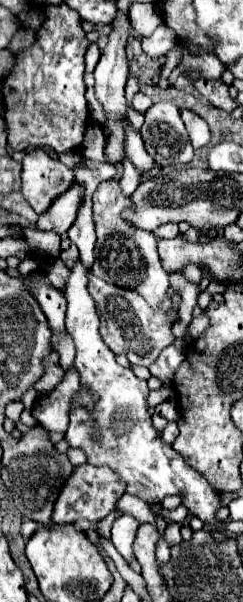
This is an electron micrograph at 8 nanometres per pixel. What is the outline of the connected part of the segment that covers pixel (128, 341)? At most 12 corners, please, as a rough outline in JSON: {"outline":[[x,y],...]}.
{"outline":[[89,272],[101,336],[149,366],[175,336],[167,310]]}

